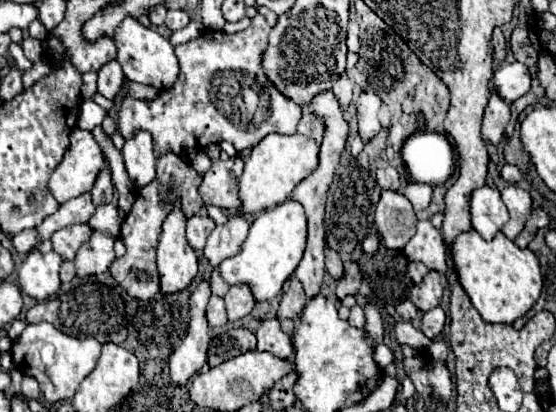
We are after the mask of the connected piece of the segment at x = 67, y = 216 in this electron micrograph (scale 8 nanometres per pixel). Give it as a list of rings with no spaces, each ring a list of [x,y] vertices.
[[[81,194],[79,198],[73,198],[69,202],[63,202],[59,206],[59,210],[45,218],[39,226],[37,226],[37,244],[33,246],[33,250],[39,250],[43,240],[49,240],[53,232],[71,226],[71,224],[85,224],[95,212],[95,206],[89,198],[89,194]]]

